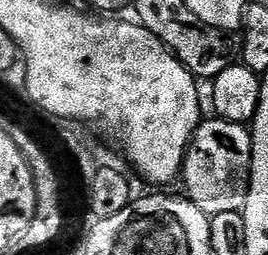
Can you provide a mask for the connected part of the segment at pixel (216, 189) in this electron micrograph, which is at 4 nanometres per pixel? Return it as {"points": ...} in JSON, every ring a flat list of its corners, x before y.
{"points":[[218,118,204,119,187,148,181,173,182,184,186,199,192,200,197,210,206,216,242,212,251,185,250,127]]}

